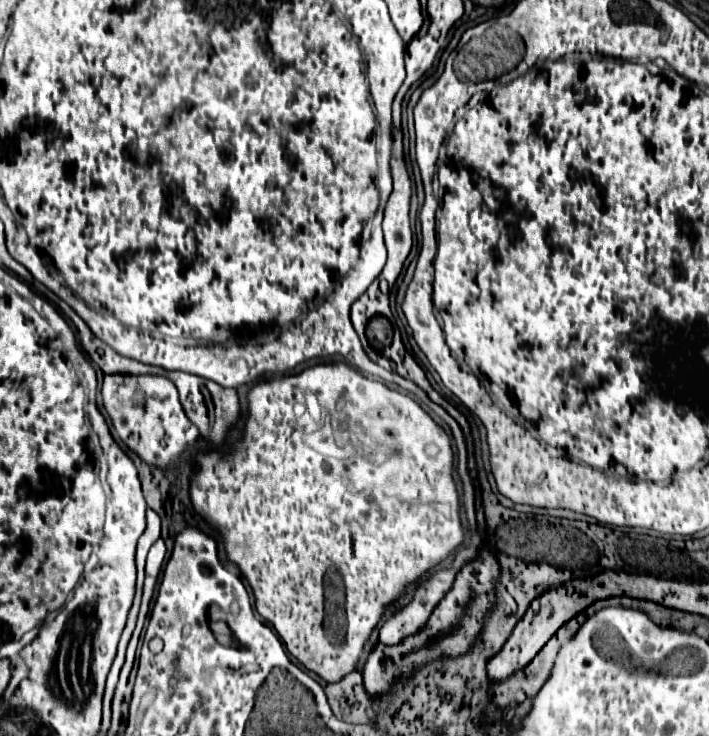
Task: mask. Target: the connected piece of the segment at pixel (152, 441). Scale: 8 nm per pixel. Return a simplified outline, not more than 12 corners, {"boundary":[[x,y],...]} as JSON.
{"boundary":[[104,376],[112,438],[158,470],[198,428],[164,376]]}

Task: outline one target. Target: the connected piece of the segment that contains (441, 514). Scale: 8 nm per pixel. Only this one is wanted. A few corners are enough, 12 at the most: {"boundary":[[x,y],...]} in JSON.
{"boundary":[[244,385],[190,498],[326,682],[464,542],[412,392]]}

